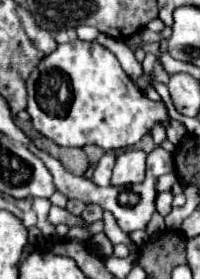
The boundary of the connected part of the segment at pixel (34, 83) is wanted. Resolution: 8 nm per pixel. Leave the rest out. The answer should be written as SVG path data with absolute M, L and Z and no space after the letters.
M67 42L59 44L49 56L45 56L29 74L27 82L27 114L31 118L31 124L37 132L41 132L45 138L53 140L59 146L85 146L95 144L103 150L117 150L117 148L129 148L137 144L145 134L153 130L153 126L169 126L167 120L167 106L163 102L149 100L135 82L123 72L119 60L113 52L109 52L99 42Z

